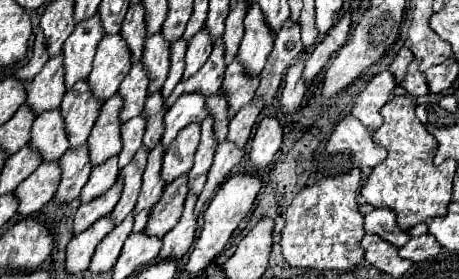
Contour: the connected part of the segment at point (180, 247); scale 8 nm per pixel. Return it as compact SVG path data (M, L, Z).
M188 194L186 202L184 202L184 212L180 216L180 222L176 224L176 228L172 232L168 232L162 238L162 250L158 254L158 262L162 260L182 260L192 242L194 242L194 234L196 234L196 218L194 218L194 204L196 204L196 196Z

